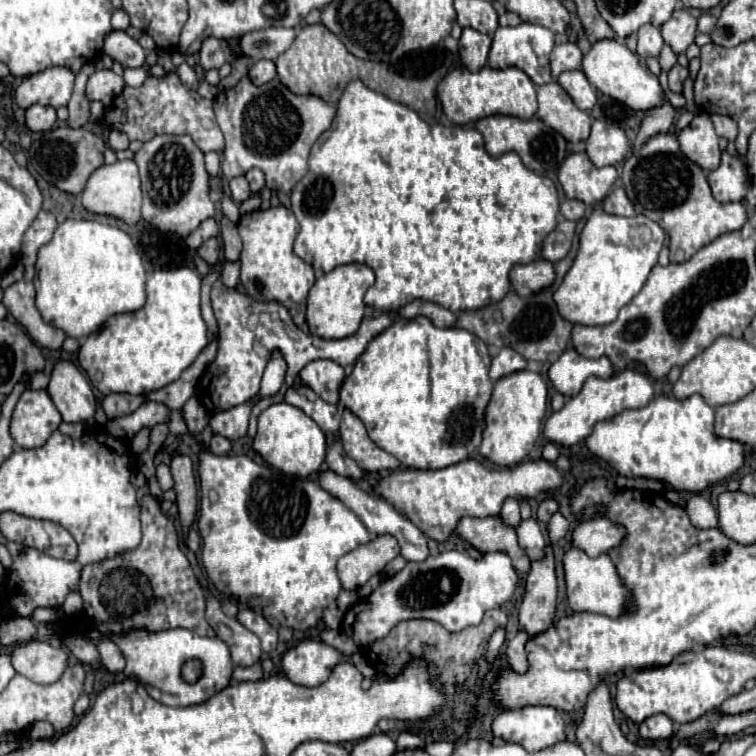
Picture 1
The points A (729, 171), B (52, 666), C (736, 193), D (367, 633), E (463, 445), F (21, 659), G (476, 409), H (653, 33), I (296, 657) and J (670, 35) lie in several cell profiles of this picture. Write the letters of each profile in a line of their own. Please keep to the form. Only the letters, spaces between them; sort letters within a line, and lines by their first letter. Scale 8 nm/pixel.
A C
B F
D
E G
H
I
J

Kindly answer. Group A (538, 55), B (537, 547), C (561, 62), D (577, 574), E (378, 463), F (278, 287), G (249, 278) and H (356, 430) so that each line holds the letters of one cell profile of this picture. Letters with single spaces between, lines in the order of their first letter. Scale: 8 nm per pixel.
A
B
C
D
E H
F G

